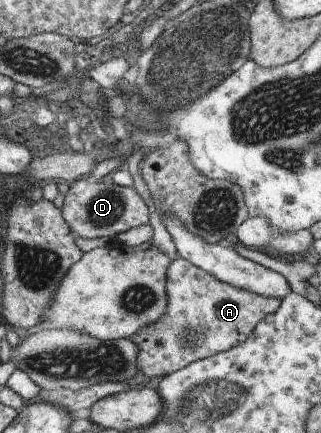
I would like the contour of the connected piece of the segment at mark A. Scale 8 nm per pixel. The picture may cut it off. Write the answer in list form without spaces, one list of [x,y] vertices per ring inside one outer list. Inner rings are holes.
[[[179,257],[167,269],[165,293],[165,315],[130,338],[139,349],[135,367],[139,369],[139,374],[149,377],[152,384],[193,365],[193,362],[205,361],[205,358],[241,345],[253,333],[255,325],[263,317],[275,313],[282,302],[279,297],[262,296],[233,287]]]

